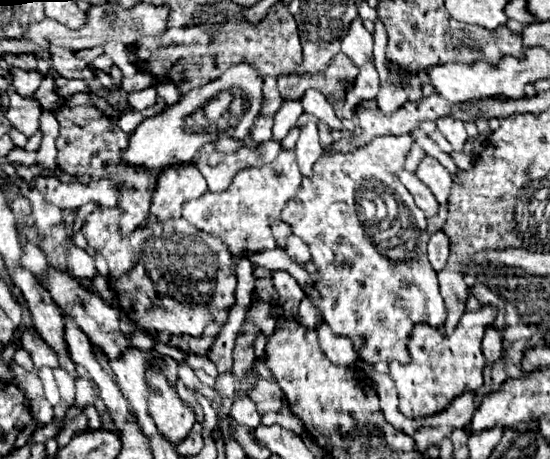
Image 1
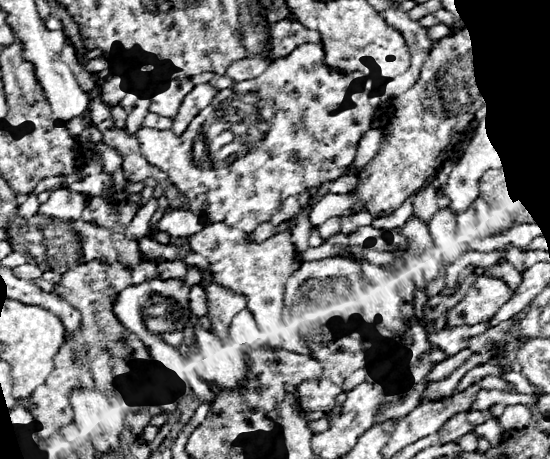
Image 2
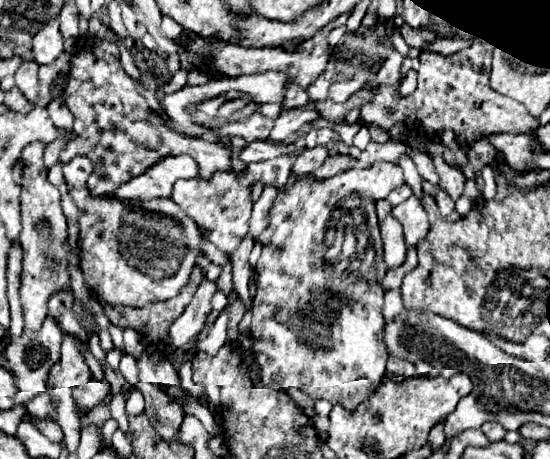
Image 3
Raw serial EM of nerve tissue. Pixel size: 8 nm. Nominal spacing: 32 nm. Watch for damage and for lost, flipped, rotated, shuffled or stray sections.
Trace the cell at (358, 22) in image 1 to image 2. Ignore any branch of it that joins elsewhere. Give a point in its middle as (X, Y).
(64, 203)

